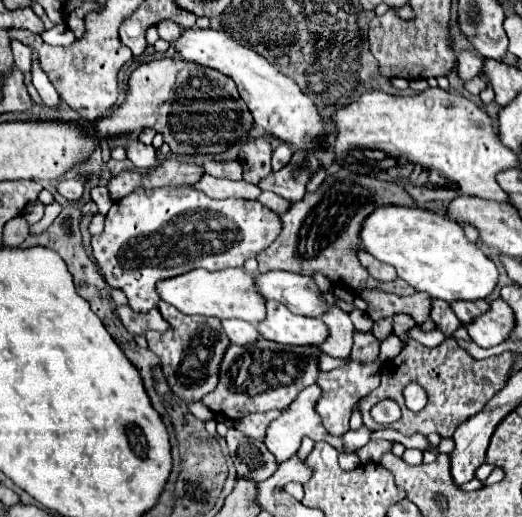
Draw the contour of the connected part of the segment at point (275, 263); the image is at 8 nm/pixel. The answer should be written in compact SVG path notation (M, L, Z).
M346 168L328 176L320 190L306 194L300 202L292 202L290 210L280 216L284 228L280 236L270 244L266 250L258 254L258 272L270 272L270 270L288 270L304 276L314 276L316 272L324 274L332 284L348 286L356 292L362 290L384 290L394 294L414 294L414 288L410 284L404 284L404 280L394 282L378 282L368 276L364 268L360 268L354 252L360 248L358 232L368 216L378 206L386 204L402 204L402 206L416 206L410 196L404 192L400 184L388 184L380 182L368 176L356 176L354 172L348 172Z

